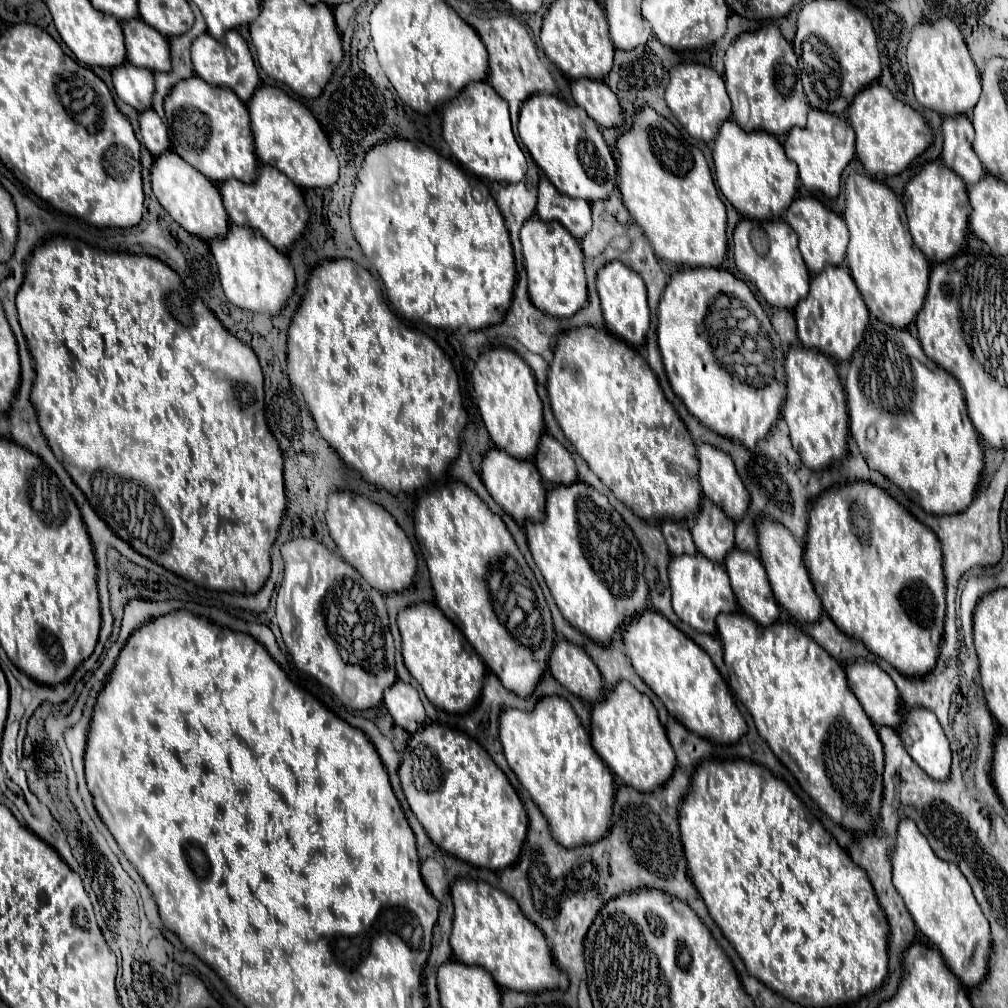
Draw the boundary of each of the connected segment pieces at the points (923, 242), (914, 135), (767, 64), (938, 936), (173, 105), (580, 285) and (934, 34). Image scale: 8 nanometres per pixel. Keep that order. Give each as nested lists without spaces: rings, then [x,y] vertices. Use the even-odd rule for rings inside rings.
[[[941,160],[929,162],[923,170],[909,180],[903,192],[903,204],[909,220],[909,234],[913,242],[931,262],[945,262],[965,248],[967,222],[969,222],[969,198],[965,182],[953,174]]]
[[[871,84],[857,94],[853,106],[849,106],[849,124],[857,136],[857,158],[869,174],[901,174],[913,158],[933,144],[935,138],[929,122],[915,108],[897,100],[881,84]]]
[[[763,26],[757,32],[741,34],[725,54],[725,84],[733,102],[733,120],[743,130],[763,130],[773,136],[787,134],[793,126],[805,126],[809,110],[807,98],[801,98],[803,90],[793,90],[791,100],[783,96],[775,86],[775,68],[779,64],[797,66],[797,56],[791,44],[781,36],[777,26]]]
[[[901,820],[897,832],[897,846],[891,856],[893,884],[901,894],[915,926],[929,938],[929,942],[941,952],[949,970],[959,978],[965,988],[977,988],[989,970],[991,934],[989,922],[983,916],[967,878],[953,862],[937,858],[919,832],[913,820]]]
[[[191,76],[177,82],[165,98],[165,118],[173,152],[177,152],[211,182],[221,184],[229,178],[253,182],[253,178],[257,178],[259,160],[255,156],[249,112],[233,90],[215,88],[199,76]]]
[[[529,218],[521,228],[525,270],[529,278],[529,298],[547,316],[569,318],[587,302],[587,284],[583,270],[583,252],[579,242],[559,222]]]
[[[949,18],[913,28],[907,44],[907,66],[909,76],[913,78],[917,102],[939,112],[941,116],[969,114],[981,96],[979,72],[971,60],[959,28]]]

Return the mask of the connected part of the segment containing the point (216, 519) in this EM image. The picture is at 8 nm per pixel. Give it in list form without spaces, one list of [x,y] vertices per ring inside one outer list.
[[[53,238],[35,248],[25,268],[25,282],[17,294],[17,312],[29,350],[35,358],[37,378],[33,384],[31,400],[39,414],[43,436],[47,438],[55,458],[63,464],[73,482],[83,490],[99,518],[137,552],[141,544],[145,556],[169,572],[195,582],[197,586],[219,592],[255,594],[263,588],[271,572],[269,550],[277,538],[279,524],[287,508],[283,488],[283,454],[277,440],[271,436],[263,408],[263,374],[257,356],[237,336],[229,334],[215,314],[197,298],[197,316],[191,310],[189,298],[183,290],[181,278],[161,260],[151,256],[135,256],[121,252],[103,252],[85,246],[81,240]]]

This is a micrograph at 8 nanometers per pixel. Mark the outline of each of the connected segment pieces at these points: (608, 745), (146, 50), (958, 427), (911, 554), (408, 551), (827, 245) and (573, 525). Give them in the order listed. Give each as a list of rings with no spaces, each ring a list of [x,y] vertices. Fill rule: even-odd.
[[[621,680],[613,692],[609,692],[601,702],[597,702],[593,706],[593,710],[591,710],[591,744],[593,744],[595,752],[601,756],[601,760],[611,768],[611,772],[635,790],[641,790],[641,792],[659,790],[673,774],[675,754],[673,754],[673,748],[669,746],[665,728],[661,726],[661,722],[657,718],[655,706],[651,704],[651,700],[645,694],[637,692],[625,680]]]
[[[141,18],[123,22],[127,60],[147,70],[169,70],[169,40]]]
[[[871,320],[863,342],[851,358],[845,390],[849,418],[853,418],[851,436],[859,444],[869,468],[887,476],[929,514],[957,514],[967,510],[981,478],[983,448],[967,416],[959,382],[925,356],[917,338],[913,338],[907,330],[897,330],[879,320]]]
[[[871,482],[845,483],[838,487],[829,488],[823,494],[819,494],[811,508],[809,508],[809,530],[807,530],[807,544],[805,544],[805,564],[811,576],[811,582],[823,602],[825,612],[829,618],[833,618],[835,626],[843,632],[849,634],[849,638],[857,638],[871,650],[875,656],[887,660],[897,672],[905,676],[925,676],[935,668],[935,662],[939,658],[939,648],[941,648],[941,638],[943,638],[943,626],[945,626],[945,582],[943,582],[943,562],[941,562],[941,542],[929,530],[925,524],[921,524],[913,514],[905,512],[905,508],[891,498],[885,490]]]
[[[349,490],[345,492],[347,494],[331,494],[327,504],[329,534],[335,540],[343,560],[349,562],[381,594],[407,590],[417,570],[417,558],[409,538],[383,506]]]
[[[805,196],[805,198],[797,198],[789,206],[789,210],[785,214],[785,220],[789,222],[789,226],[799,236],[799,250],[801,250],[801,256],[803,256],[811,274],[819,274],[829,264],[831,266],[841,266],[843,264],[849,232],[847,232],[847,226],[845,226],[841,216],[827,210],[817,198]]]
[[[575,482],[569,486],[555,486],[547,494],[547,514],[543,522],[527,522],[525,524],[529,550],[537,568],[541,570],[557,608],[563,618],[589,638],[601,644],[609,644],[615,632],[633,616],[645,610],[649,588],[643,576],[645,556],[631,528],[623,522],[621,514],[609,504],[609,500],[597,492],[595,488]]]

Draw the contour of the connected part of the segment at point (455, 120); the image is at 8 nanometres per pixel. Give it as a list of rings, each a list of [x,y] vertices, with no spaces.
[[[487,82],[469,84],[445,106],[443,138],[461,168],[477,178],[487,178],[491,182],[519,182],[525,176],[527,162],[511,130],[509,106]]]

